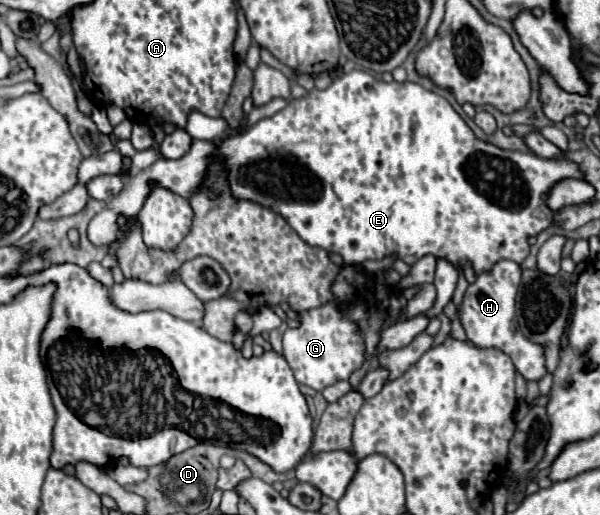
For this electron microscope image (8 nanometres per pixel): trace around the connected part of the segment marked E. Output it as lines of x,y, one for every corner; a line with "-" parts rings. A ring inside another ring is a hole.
352,70
348,74
342,74
338,76
326,90
310,90
308,96
304,98
298,98
298,100
290,100
286,104
284,110
276,112
274,116
270,118
264,118
260,122
256,122
254,126
250,126
244,134
234,134
234,136
228,136
226,140
222,142
204,142
204,140
192,140
192,146
190,150
178,158
178,160
166,160
166,158
160,158
156,160
148,170
138,170
130,176
130,180
126,182
126,188
100,212
92,218
92,222
88,225
88,239
94,246
104,246
108,248
112,242
118,242
120,238
126,236
126,232
122,232
120,224
118,224
118,218
124,216
128,220
128,226
134,228
136,226
136,218
138,218
138,212
142,210
142,206
146,204
146,198
150,196
154,184
166,188
166,190
172,190
174,194
180,194
184,198
188,198
190,194
196,192
198,184
202,182
202,176
206,172
206,166
208,166
208,156
218,152
220,156
226,158
226,166
230,170
228,174
228,180
230,180
230,186
232,186
232,192
236,198
244,198
244,200
252,200
252,202
258,202
262,206
268,206
270,210
278,212
280,216
284,216
284,220
296,230
296,234
308,242
310,246
320,246
328,252
334,252
334,254
340,254
344,258
344,264
352,264
352,266
360,266
362,262
366,260
382,260
386,256
398,256
400,260
404,260
406,264
414,264
416,260
420,260
422,256
426,254
432,254
436,258
446,258
448,262
452,264
464,264
464,262
472,262
474,264
474,270
476,274
478,272
484,272
484,270
490,270
498,260
514,260
518,264
522,264
528,256
528,238
530,236
536,236
538,232
542,232
544,228
548,228
552,224
552,210
546,208
544,200
548,196
548,190
562,178
582,178
578,166
574,162
568,162
566,158
558,158
558,160
546,160
546,158
540,158
536,154
526,154
526,152
512,152
512,150
502,150
494,144
488,144
488,142
482,142
474,136
474,132
468,128
468,124
460,118
460,114
450,106
450,102
440,96
440,94
434,94
430,90
424,90
420,84
412,84
412,82
382,82
382,80
376,80
372,74
368,74
366,70

